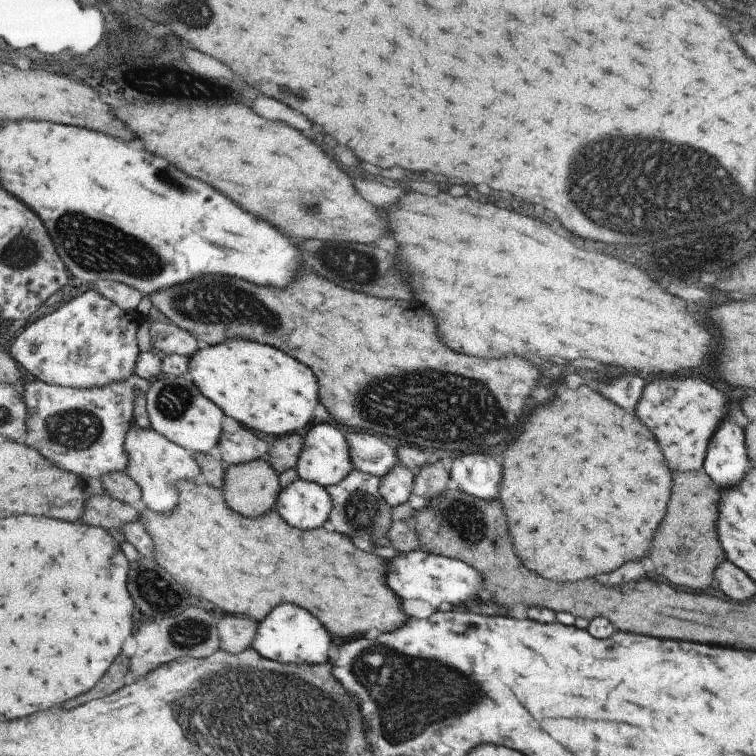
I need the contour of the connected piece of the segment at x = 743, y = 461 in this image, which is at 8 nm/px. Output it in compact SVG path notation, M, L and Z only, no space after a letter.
M725 414L725 418L719 422L719 426L713 430L713 434L711 434L711 438L707 442L702 469L718 488L733 488L733 486L737 486L743 480L745 472L750 468L744 445L743 429L735 422L731 414Z

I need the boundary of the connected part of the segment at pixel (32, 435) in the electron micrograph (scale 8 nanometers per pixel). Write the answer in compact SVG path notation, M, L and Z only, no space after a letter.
M133 374L127 380L111 382L103 388L75 388L59 384L49 384L39 378L26 380L20 386L23 391L23 400L27 404L27 438L25 443L35 450L43 452L47 460L57 464L59 468L80 476L101 479L111 472L126 472L129 468L129 454L125 450L125 438L129 428L133 426L135 418L135 398L137 392L147 393L152 382Z

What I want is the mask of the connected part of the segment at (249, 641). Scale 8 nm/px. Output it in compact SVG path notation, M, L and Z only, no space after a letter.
M247 616L218 618L220 648L231 654L241 654L252 647L259 630L259 622Z

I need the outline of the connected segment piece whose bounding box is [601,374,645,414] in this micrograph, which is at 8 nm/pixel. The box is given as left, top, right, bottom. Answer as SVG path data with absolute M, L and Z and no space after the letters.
M629 374L629 376L621 376L617 380L611 380L611 382L603 384L601 394L607 396L617 406L623 406L625 412L633 414L633 410L637 406L637 400L641 396L643 386L645 386L645 382L639 376Z

